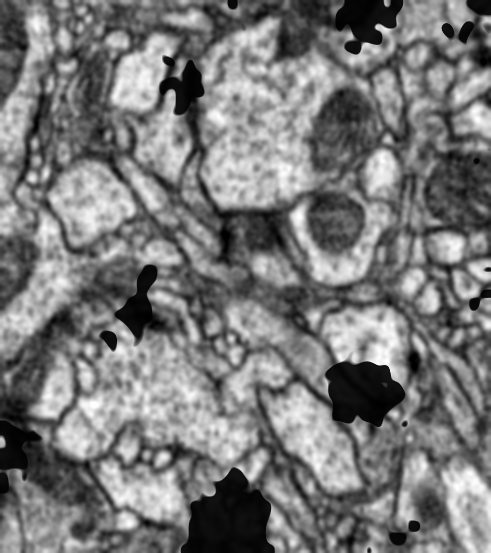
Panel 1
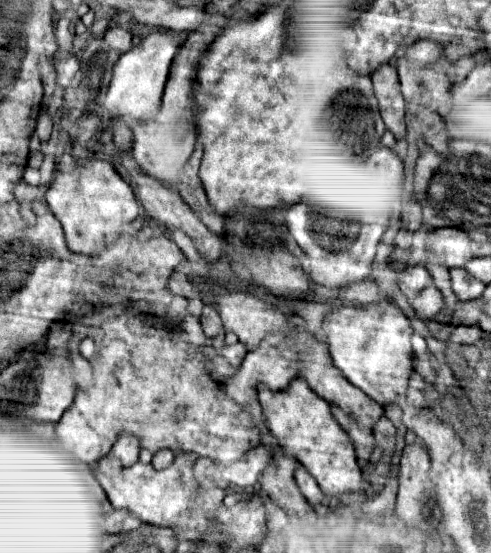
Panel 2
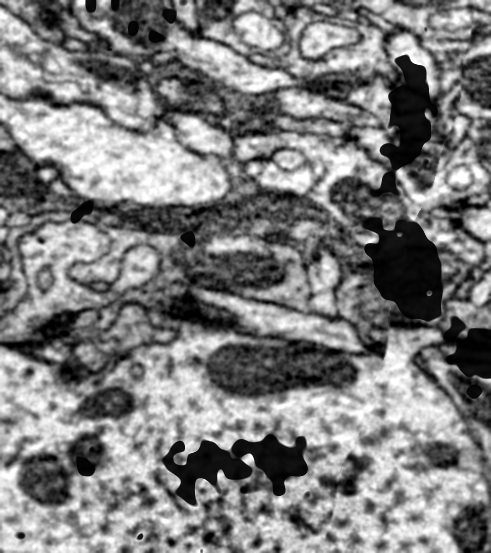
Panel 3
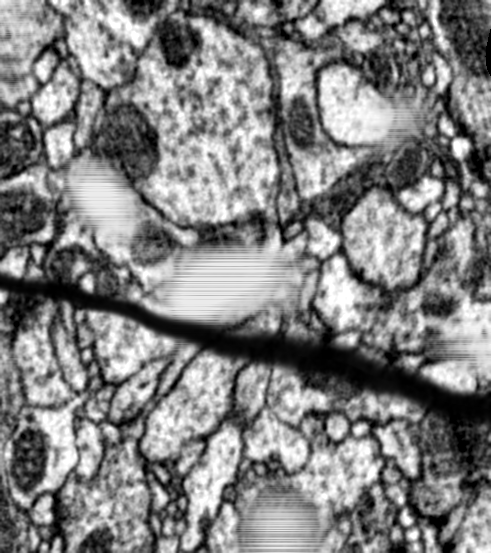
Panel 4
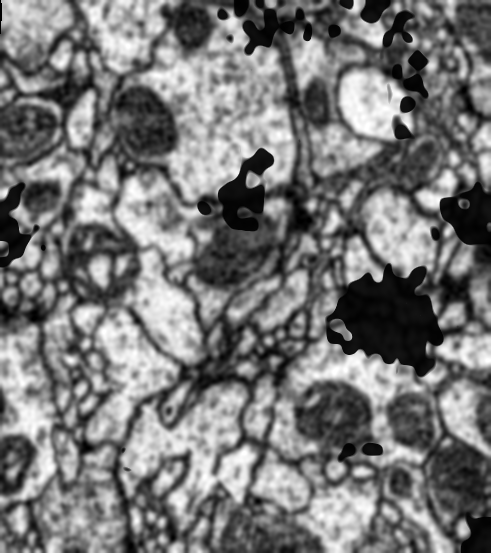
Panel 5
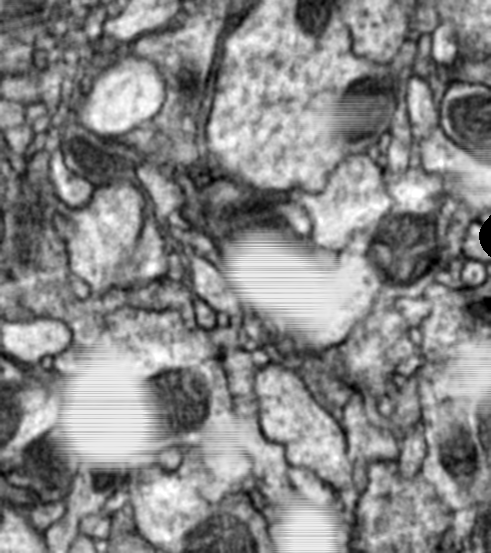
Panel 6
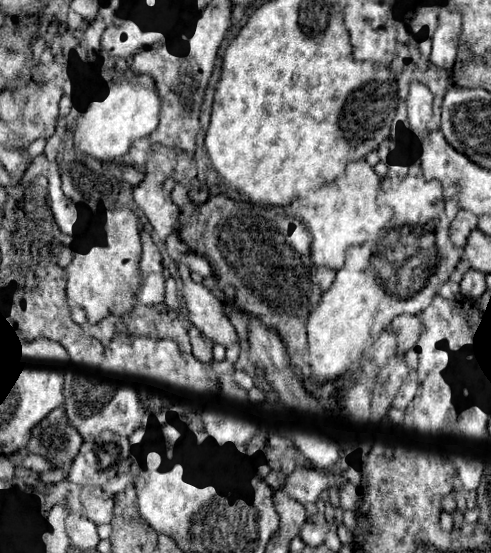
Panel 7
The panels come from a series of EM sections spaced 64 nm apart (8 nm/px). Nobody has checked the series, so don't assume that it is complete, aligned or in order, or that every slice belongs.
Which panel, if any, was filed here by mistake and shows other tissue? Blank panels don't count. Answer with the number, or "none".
3

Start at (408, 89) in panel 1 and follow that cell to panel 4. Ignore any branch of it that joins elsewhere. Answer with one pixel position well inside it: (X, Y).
(51, 101)

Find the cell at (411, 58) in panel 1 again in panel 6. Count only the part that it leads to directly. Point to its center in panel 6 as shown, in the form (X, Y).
(445, 44)

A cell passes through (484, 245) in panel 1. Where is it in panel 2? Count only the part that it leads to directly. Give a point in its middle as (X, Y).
(483, 239)

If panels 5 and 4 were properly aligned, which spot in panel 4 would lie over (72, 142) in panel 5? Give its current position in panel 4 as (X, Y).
(51, 157)

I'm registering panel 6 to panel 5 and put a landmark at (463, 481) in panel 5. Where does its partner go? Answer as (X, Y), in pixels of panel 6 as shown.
(40, 471)

